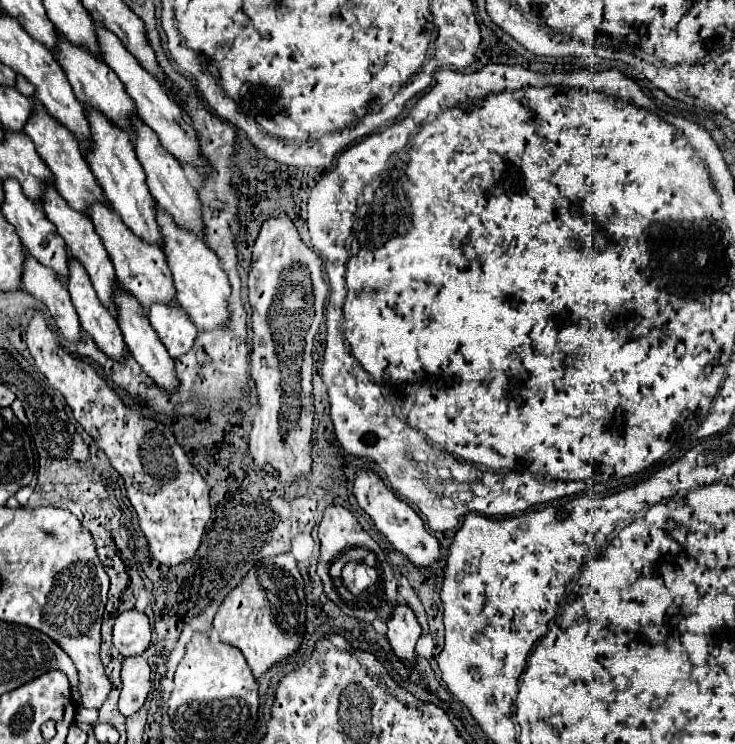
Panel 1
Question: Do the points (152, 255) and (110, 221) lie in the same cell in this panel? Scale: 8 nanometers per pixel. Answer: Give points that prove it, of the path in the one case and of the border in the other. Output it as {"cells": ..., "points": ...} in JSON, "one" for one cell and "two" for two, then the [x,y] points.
{"cells":"one","points":[[122,243]]}

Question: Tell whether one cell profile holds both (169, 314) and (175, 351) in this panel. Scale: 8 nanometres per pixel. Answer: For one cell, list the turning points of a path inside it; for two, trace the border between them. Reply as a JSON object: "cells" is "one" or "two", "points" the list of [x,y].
{"cells":"one","points":[[175,333]]}

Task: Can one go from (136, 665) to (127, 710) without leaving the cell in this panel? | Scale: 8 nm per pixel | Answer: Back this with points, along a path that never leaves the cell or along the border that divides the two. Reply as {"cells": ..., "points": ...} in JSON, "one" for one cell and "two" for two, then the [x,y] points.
{"cells":"one","points":[[129,688]]}

